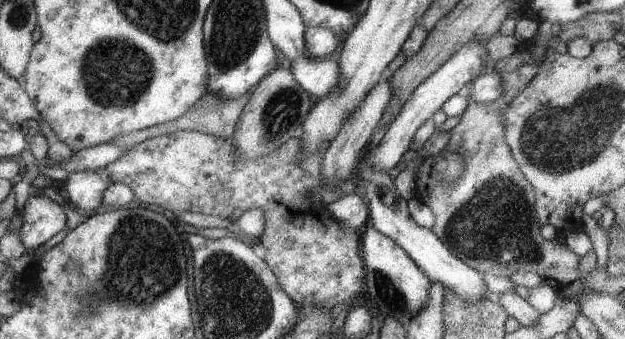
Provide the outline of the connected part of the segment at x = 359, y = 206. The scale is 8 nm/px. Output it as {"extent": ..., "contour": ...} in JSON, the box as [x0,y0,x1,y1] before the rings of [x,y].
{"extent":[325,192,368,230],"contour":[[[356,192],[341,195],[336,201],[325,205],[325,209],[340,224],[345,224],[352,230],[357,230],[361,223],[367,221],[368,210],[365,201]]]}

